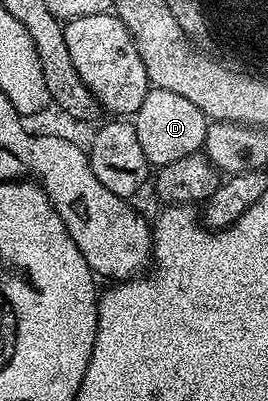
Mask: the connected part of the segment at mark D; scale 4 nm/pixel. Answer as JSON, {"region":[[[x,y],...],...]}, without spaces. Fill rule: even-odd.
{"region":[[[148,89],[145,101],[133,116],[137,140],[145,152],[148,163],[158,168],[181,160],[181,156],[200,153],[204,149],[209,119],[203,115],[201,108],[177,92]]]}

